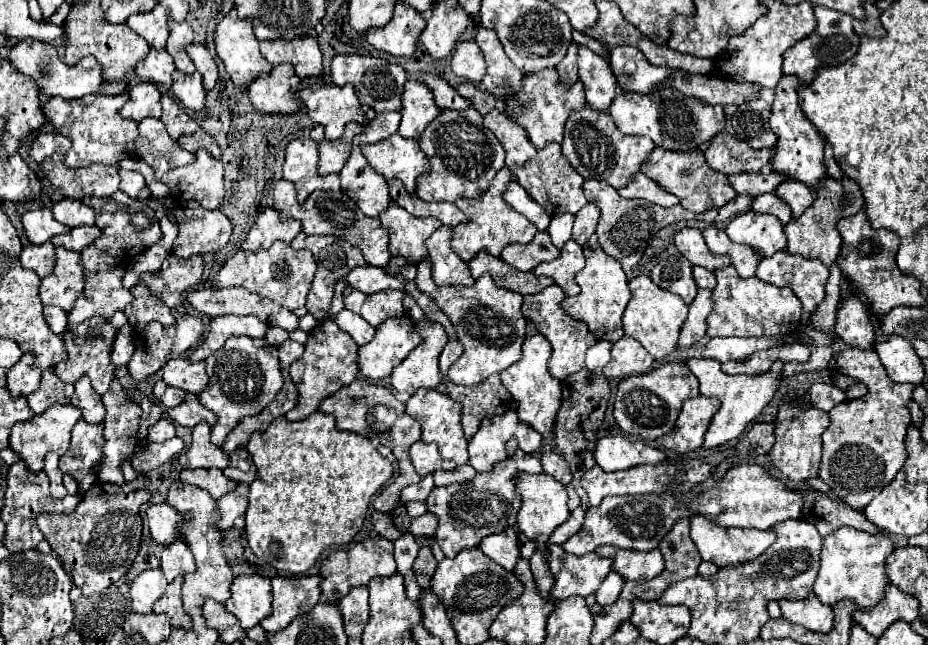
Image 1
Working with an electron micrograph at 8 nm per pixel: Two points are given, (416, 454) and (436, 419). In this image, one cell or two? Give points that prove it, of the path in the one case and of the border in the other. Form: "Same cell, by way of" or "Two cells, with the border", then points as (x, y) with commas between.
Two cells, with the border (421, 440), (425, 441), (426, 443), (436, 444), (438, 446), (442, 459), (452, 460), (453, 464), (456, 464), (457, 466)

